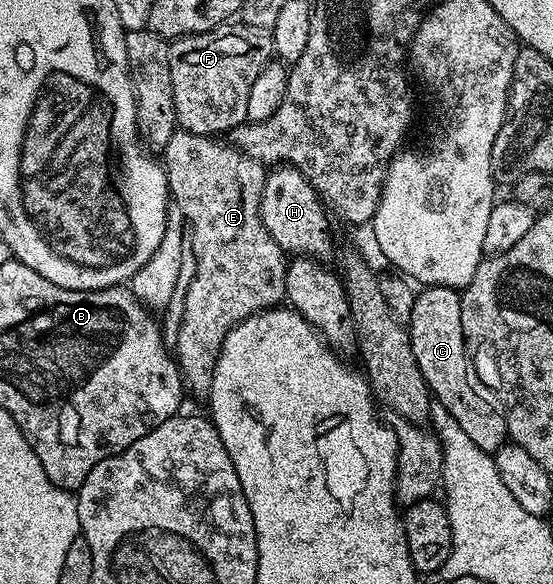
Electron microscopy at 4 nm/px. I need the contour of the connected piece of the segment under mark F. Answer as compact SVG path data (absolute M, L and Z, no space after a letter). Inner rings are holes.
M231 22L211 32L170 41L170 46L169 74L173 78L176 125L184 132L218 137L244 123L249 90L263 68L273 60L270 31Z

